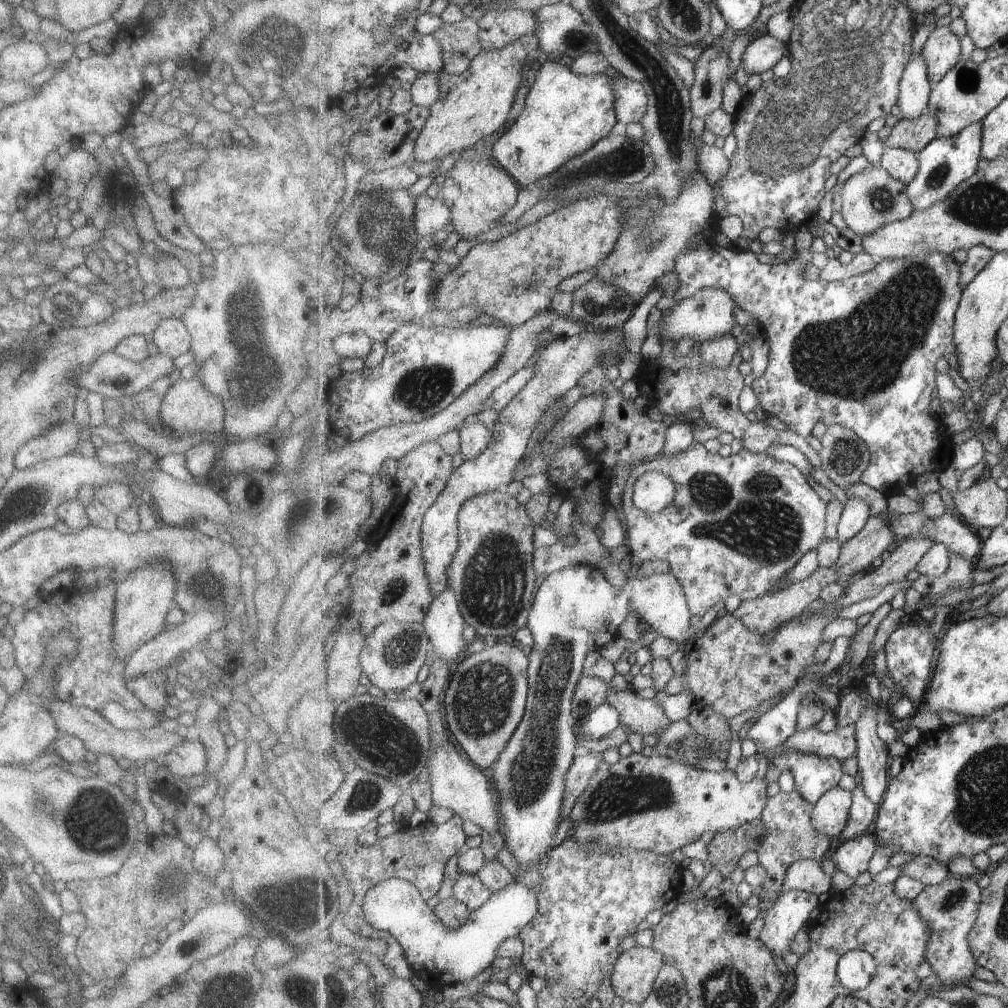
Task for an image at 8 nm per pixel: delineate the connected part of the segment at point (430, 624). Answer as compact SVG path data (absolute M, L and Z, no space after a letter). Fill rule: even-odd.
M449 588L431 603L424 627L433 646L432 654L439 659L459 664L466 654L467 640L463 638L466 620L461 612L458 598Z

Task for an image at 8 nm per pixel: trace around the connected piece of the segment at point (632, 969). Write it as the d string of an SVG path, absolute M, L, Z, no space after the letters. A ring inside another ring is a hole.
M635 945L625 951L617 961L611 976L616 996L621 997L625 1003L642 1005L651 996L657 975L660 974L665 963L664 956L653 948Z

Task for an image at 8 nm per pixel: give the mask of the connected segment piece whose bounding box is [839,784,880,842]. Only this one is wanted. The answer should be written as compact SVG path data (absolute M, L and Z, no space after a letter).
M861 784L852 792L852 810L848 820L848 826L840 834L842 842L855 840L857 836L871 831L873 822L877 818L880 805L875 804L865 794L864 788Z

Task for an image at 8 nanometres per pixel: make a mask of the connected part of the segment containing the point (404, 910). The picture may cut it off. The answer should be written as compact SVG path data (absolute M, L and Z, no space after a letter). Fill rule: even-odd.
M387 879L369 890L364 898L364 913L369 924L380 931L390 932L403 947L414 974L421 978L430 988L443 988L446 984L459 984L465 980L476 978L482 980L487 974L493 960L497 957L500 946L511 937L519 936L524 926L527 926L539 908L539 891L522 885L517 880L507 886L501 893L495 893L481 908L475 909L461 928L450 929L434 909L425 904L423 893L405 879Z

